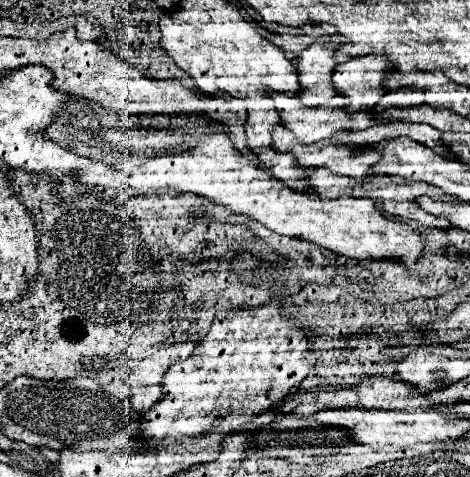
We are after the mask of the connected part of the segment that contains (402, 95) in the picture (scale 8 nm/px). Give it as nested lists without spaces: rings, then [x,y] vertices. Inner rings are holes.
[[[400,89],[397,91],[391,90],[385,93],[381,98],[378,107],[372,109],[372,115],[380,115],[382,107],[389,108],[392,106],[411,107],[421,104],[426,104],[423,91],[410,89]],[[380,105],[382,107],[380,107]]]

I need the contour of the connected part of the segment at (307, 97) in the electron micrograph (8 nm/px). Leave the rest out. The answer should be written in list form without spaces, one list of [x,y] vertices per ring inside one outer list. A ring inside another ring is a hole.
[[[342,35],[318,37],[318,41],[300,51],[296,63],[300,85],[304,87],[304,91],[292,97],[296,97],[296,101],[300,101],[304,107],[318,107],[320,103],[326,103],[334,95],[334,87],[330,83],[330,75],[336,67],[334,51],[344,41],[346,37]]]

